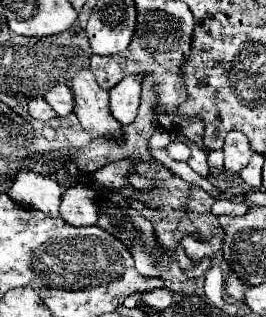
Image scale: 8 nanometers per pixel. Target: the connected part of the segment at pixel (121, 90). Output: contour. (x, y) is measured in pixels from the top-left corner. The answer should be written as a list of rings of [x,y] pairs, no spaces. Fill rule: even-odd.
[[[127,75],[121,83],[117,83],[109,95],[111,103],[109,107],[113,109],[113,117],[121,121],[121,125],[129,125],[135,121],[137,111],[139,111],[139,99],[141,99],[141,75]]]

